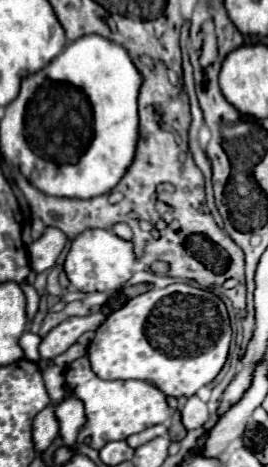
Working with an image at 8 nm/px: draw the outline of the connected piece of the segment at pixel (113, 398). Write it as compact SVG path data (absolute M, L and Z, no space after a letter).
M85 355L65 369L65 385L71 395L83 401L87 409L87 423L81 429L77 441L89 443L93 449L105 447L111 441L127 439L133 433L139 433L147 427L163 423L171 409L165 401L165 395L147 381L105 381L91 371L88 356Z

